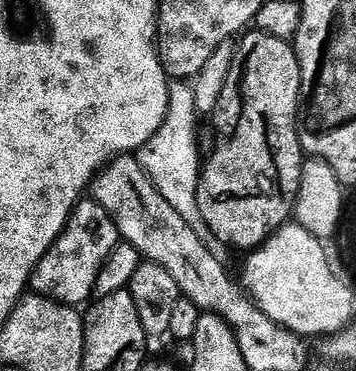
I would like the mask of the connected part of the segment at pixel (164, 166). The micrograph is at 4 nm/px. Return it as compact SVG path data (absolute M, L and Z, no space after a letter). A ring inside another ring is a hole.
M173 80L168 87L167 115L163 119L162 127L141 149L137 150L136 158L151 181L158 187L159 194L166 203L174 207L174 211L178 211L178 215L182 215L186 223L190 223L190 231L194 231L194 235L198 235L202 243L212 245L212 249L216 249L216 237L203 221L198 207L197 191L202 172L202 153L200 157L196 137L198 120L200 114L196 110L193 88L183 80Z

